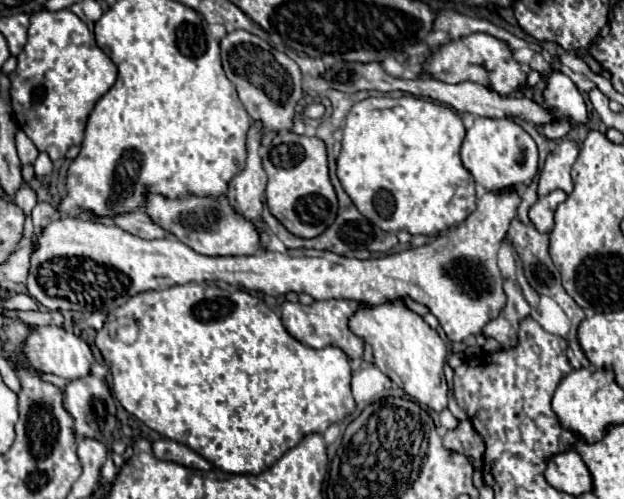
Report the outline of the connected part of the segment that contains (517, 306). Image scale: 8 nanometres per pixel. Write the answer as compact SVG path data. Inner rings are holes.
M505 281L505 295L507 295L507 305L503 313L483 329L485 337L493 337L501 343L503 349L511 349L517 345L517 331L523 319L531 315L531 307L525 301L523 293L511 283Z

